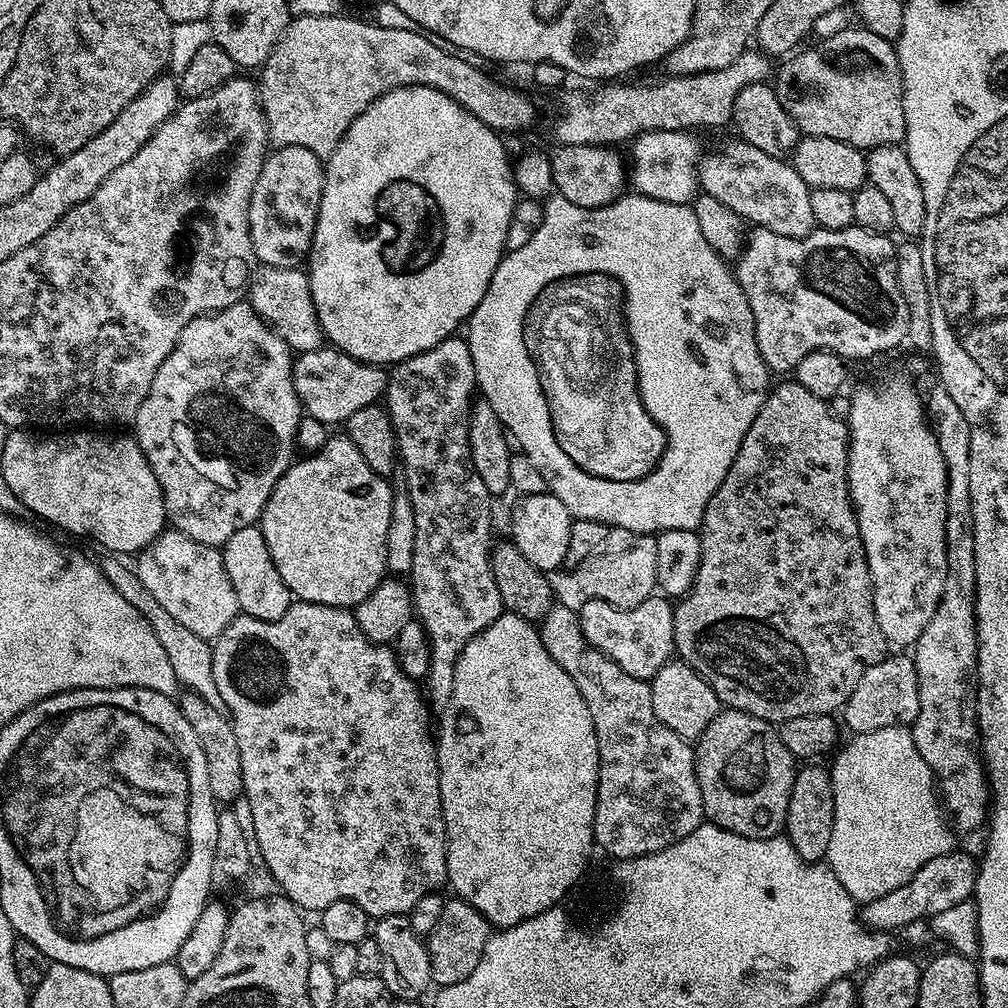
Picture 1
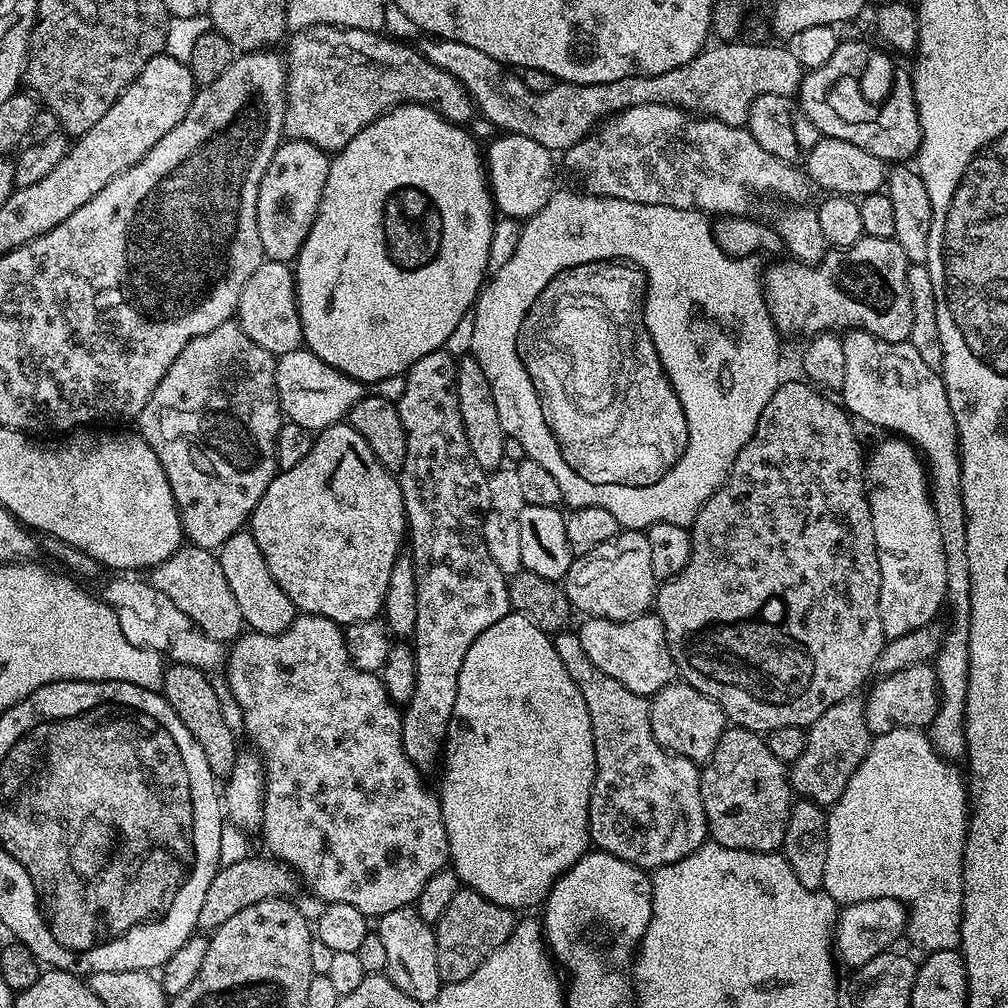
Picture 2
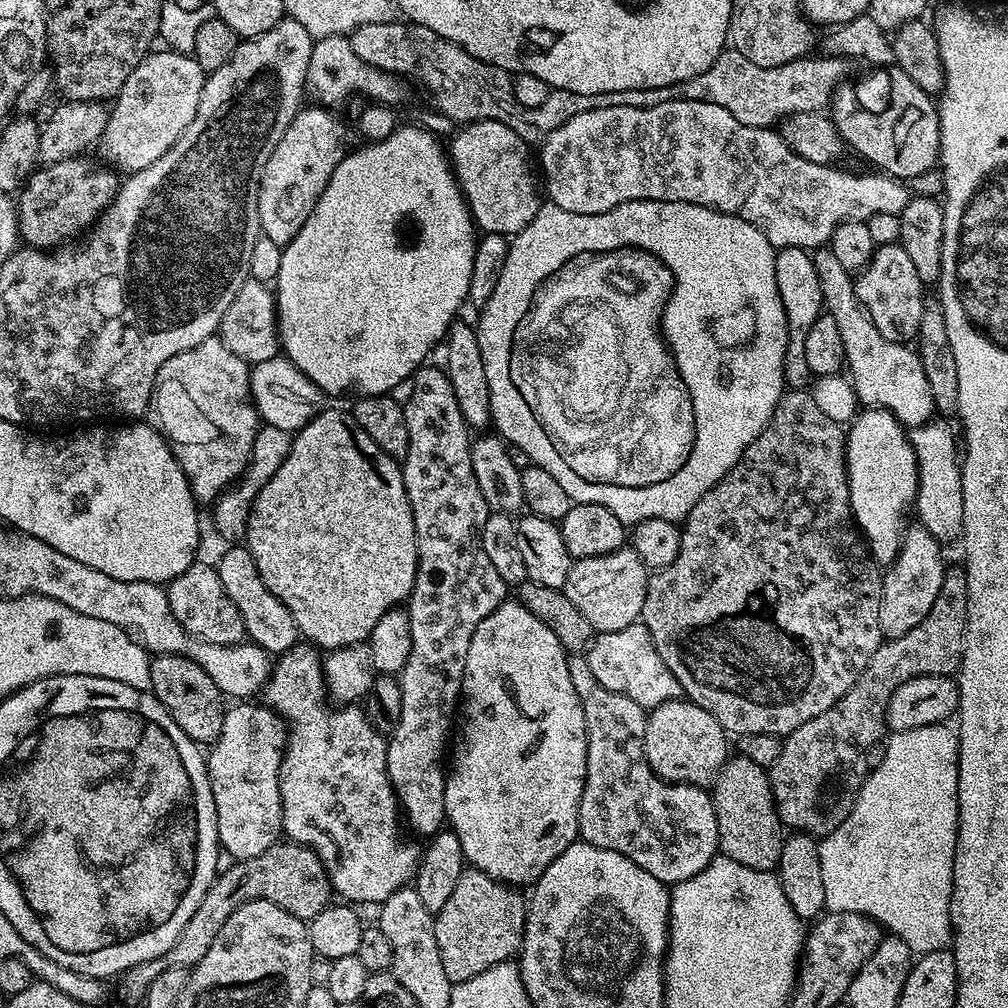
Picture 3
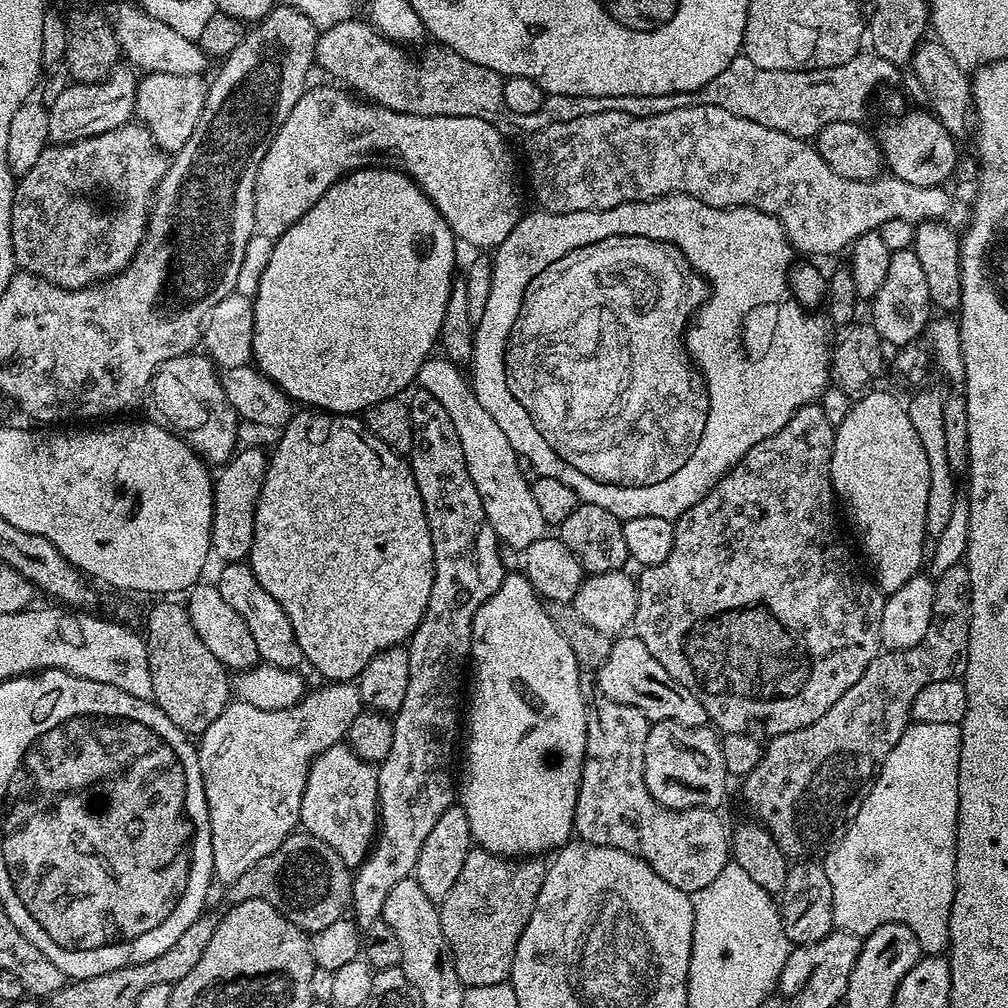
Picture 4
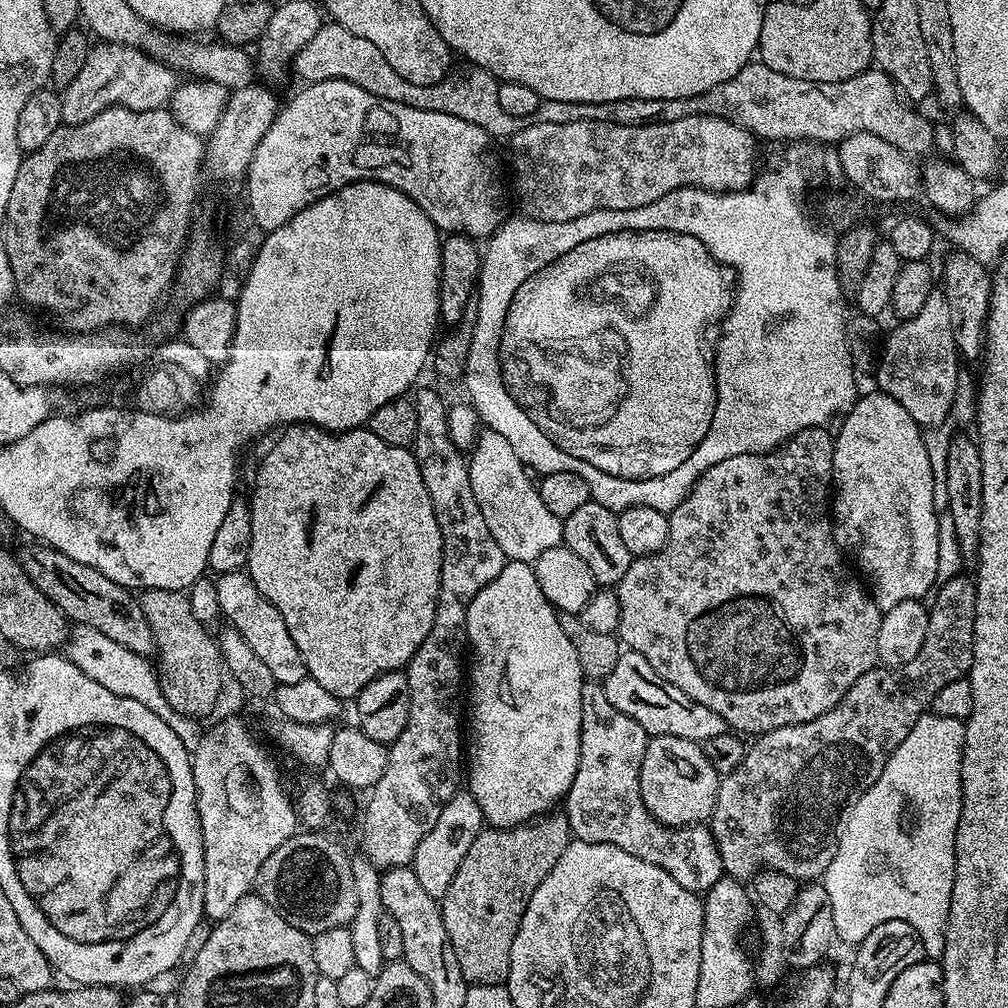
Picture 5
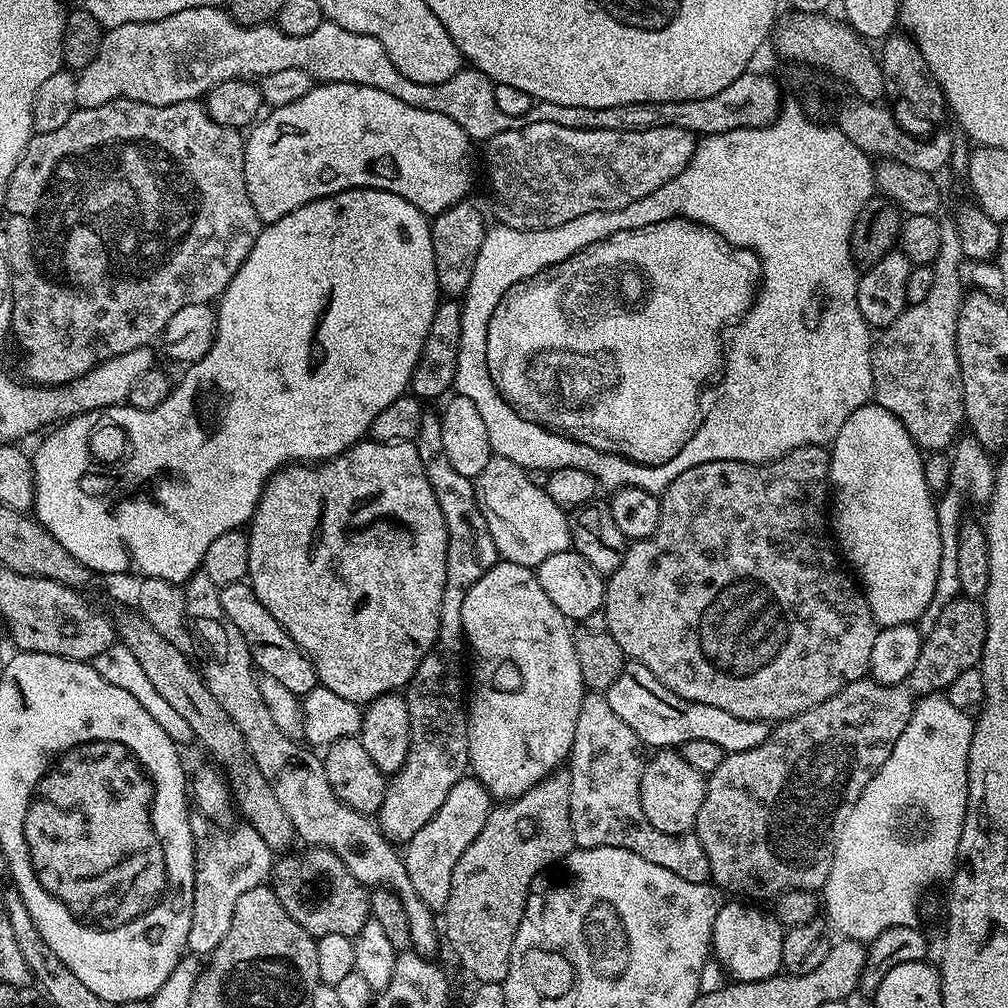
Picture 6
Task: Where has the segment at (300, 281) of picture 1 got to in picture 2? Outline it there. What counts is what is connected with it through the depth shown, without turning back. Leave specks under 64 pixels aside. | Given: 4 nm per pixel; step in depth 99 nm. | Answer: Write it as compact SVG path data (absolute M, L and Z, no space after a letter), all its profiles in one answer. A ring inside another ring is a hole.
M265 259L258 270L246 278L246 286L242 286L242 294L238 298L235 319L250 342L258 342L262 350L271 352L275 357L302 347L304 335L293 269L285 261Z

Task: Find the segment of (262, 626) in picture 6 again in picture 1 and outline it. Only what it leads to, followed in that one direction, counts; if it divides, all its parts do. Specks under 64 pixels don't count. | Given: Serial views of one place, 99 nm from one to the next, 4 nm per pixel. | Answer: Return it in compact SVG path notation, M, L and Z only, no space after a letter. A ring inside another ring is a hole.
M256 524L238 530L231 538L226 538L222 545L226 575L230 578L230 586L234 586L234 598L238 598L238 606L243 615L259 620L277 620L286 614L286 610L294 603L292 591L282 582L282 574L278 574L278 566L274 566L274 558L270 558L270 550L266 546L266 538L262 538L262 530Z

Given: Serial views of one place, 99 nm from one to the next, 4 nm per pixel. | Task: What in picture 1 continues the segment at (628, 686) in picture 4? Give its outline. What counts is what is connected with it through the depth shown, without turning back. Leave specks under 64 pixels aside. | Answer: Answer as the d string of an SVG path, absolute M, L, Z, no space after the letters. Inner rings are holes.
M654 594L646 602L633 608L610 606L610 602L601 600L585 599L583 603L584 605L579 605L578 615L586 642L590 642L590 646L594 646L594 650L606 654L608 660L618 662L618 666L622 666L622 670L626 670L626 674L639 680L651 681L652 676L658 674L660 667L673 659L676 643L674 642L674 604L671 599Z

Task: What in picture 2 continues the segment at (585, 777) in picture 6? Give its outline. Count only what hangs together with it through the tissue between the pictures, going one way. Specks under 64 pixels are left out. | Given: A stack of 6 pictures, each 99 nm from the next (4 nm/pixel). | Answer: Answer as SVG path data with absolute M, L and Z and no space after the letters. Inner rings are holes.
M575 631L555 633L554 643L558 658L562 658L562 666L566 666L566 674L574 678L574 686L582 690L582 698L586 698L586 710L590 710L596 759L596 777L588 807L588 835L591 843L599 851L614 854L645 870L655 870L686 858L709 839L708 819L702 806L700 789L701 769L697 761L673 756L660 747L654 738L654 730L650 730L649 701L634 694L634 690L626 690L622 682L602 674L602 670L598 670L598 666L586 658L586 650L582 650L582 642Z

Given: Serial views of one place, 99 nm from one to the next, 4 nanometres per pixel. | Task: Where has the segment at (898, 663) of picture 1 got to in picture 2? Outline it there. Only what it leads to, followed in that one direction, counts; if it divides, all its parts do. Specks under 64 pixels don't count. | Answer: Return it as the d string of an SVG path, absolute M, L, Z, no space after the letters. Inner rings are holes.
M931 663L906 666L897 672L889 672L879 677L880 681L867 689L864 700L866 726L876 736L886 734L895 728L927 729L932 723L936 708L940 705L936 687L936 669Z

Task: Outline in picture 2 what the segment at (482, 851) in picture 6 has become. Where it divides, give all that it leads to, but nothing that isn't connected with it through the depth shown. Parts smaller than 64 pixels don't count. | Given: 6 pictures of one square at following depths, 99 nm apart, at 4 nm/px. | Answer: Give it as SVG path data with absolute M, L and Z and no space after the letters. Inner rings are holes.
M461 886L458 894L446 906L446 914L434 926L436 933L436 949L438 950L438 974L444 984L462 982L462 978L470 978L474 970L482 966L482 962L491 952L500 951L502 942L514 935L518 920L517 913L510 908L503 908L478 894L472 888Z

